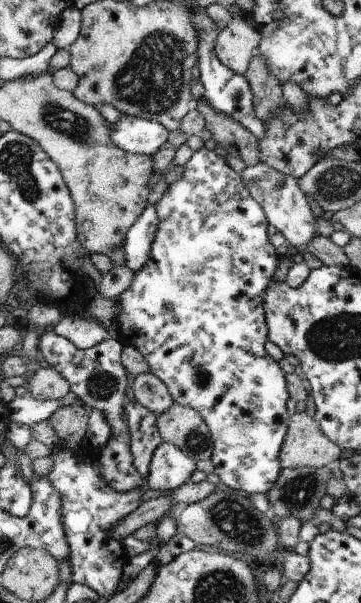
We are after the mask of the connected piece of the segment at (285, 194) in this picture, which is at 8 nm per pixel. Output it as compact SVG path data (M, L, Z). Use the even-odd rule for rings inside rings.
M264 163L247 166L240 176L251 197L261 204L269 227L281 232L288 244L297 250L298 258L300 258L303 253L309 250L309 242L320 234L317 232L317 217L313 215L298 180L287 176L287 174L282 174Z

